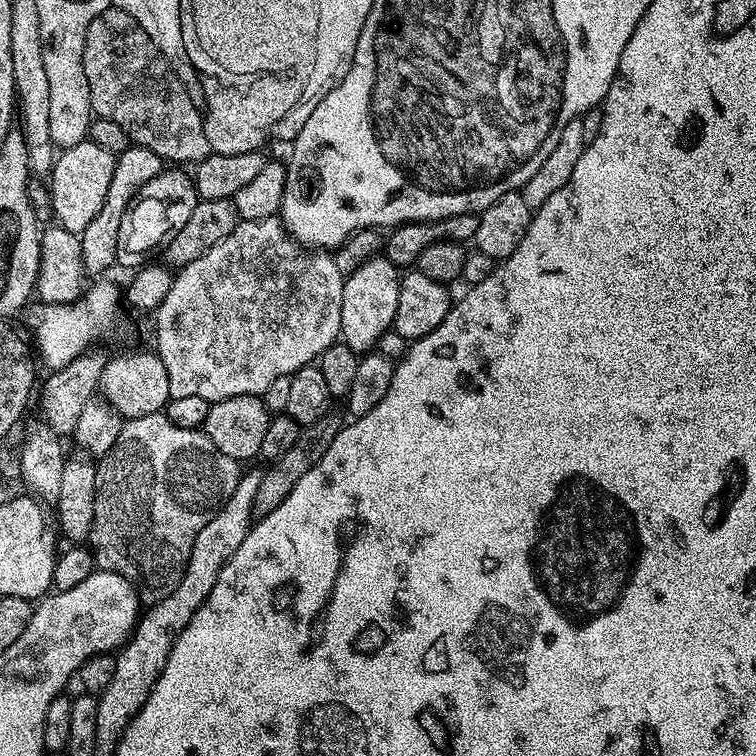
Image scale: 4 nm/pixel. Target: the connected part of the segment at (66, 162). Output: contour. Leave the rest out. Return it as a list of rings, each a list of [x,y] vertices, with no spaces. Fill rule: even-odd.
[[[90,139],[78,142],[78,146],[63,149],[57,155],[50,173],[50,212],[56,215],[55,223],[59,227],[79,234],[86,230],[86,226],[90,226],[90,222],[94,222],[98,210],[102,210],[106,202],[106,190],[110,190],[110,178],[114,178],[115,165],[116,156]]]

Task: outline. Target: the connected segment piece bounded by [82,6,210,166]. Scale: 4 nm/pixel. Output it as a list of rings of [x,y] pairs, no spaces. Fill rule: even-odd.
[[[110,6],[98,14],[94,22],[90,22],[90,30],[86,30],[86,46],[82,50],[82,66],[90,86],[93,113],[120,126],[135,147],[154,150],[154,154],[158,154],[161,160],[173,160],[176,166],[195,166],[210,155],[206,135],[203,134],[205,113],[190,102],[173,65],[157,50],[146,30],[142,30],[142,26],[138,26],[138,22],[126,14],[126,10]]]

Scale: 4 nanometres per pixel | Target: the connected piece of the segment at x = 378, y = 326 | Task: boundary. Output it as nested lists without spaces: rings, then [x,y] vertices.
[[[382,254],[367,260],[358,270],[344,278],[342,290],[342,322],[340,340],[350,350],[367,354],[375,349],[382,334],[392,328],[394,314],[398,310],[398,290],[400,289],[401,269],[395,268]]]

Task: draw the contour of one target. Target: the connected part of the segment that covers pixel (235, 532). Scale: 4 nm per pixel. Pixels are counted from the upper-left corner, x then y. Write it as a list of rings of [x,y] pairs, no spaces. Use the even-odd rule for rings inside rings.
[[[252,468],[241,475],[238,486],[234,486],[234,494],[224,500],[224,504],[212,515],[210,522],[198,530],[198,538],[194,538],[194,546],[190,550],[190,558],[186,570],[182,574],[182,582],[174,586],[166,598],[151,605],[137,620],[135,628],[126,643],[115,653],[116,665],[114,678],[110,678],[110,686],[98,696],[98,738],[97,745],[114,746],[120,740],[120,735],[126,726],[136,717],[136,712],[142,710],[146,698],[152,692],[154,682],[162,674],[166,662],[172,653],[174,642],[182,630],[194,618],[197,610],[204,605],[210,590],[214,590],[214,582],[226,566],[226,562],[242,546],[246,534],[254,523],[254,498],[258,494],[258,485],[262,483],[261,469]]]

